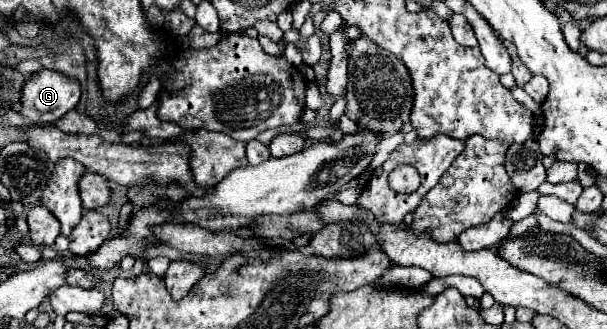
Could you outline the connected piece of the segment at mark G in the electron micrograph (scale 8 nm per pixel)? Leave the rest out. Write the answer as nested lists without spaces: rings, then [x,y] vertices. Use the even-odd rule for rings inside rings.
[[[40,69],[28,77],[22,93],[22,117],[30,125],[52,125],[80,99],[80,85],[58,71]]]

